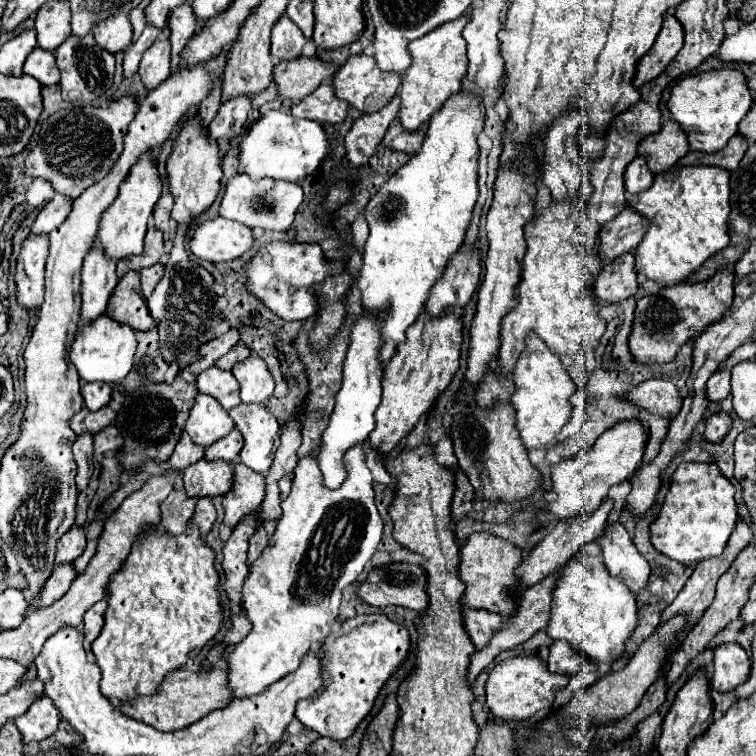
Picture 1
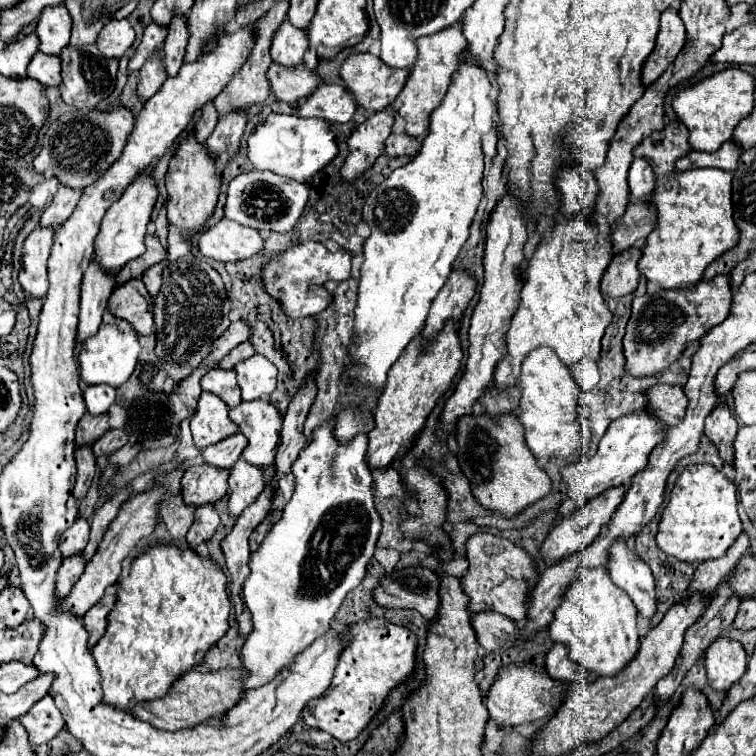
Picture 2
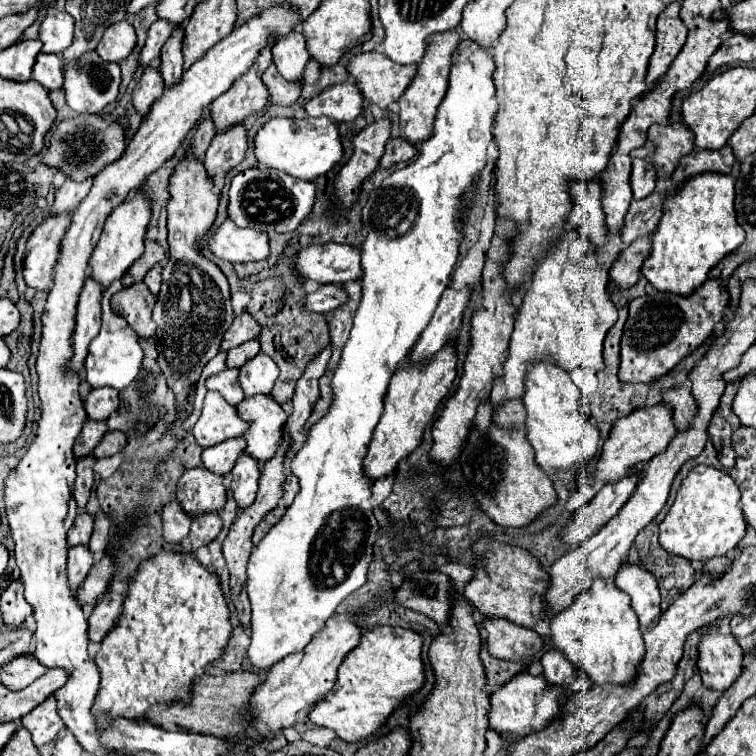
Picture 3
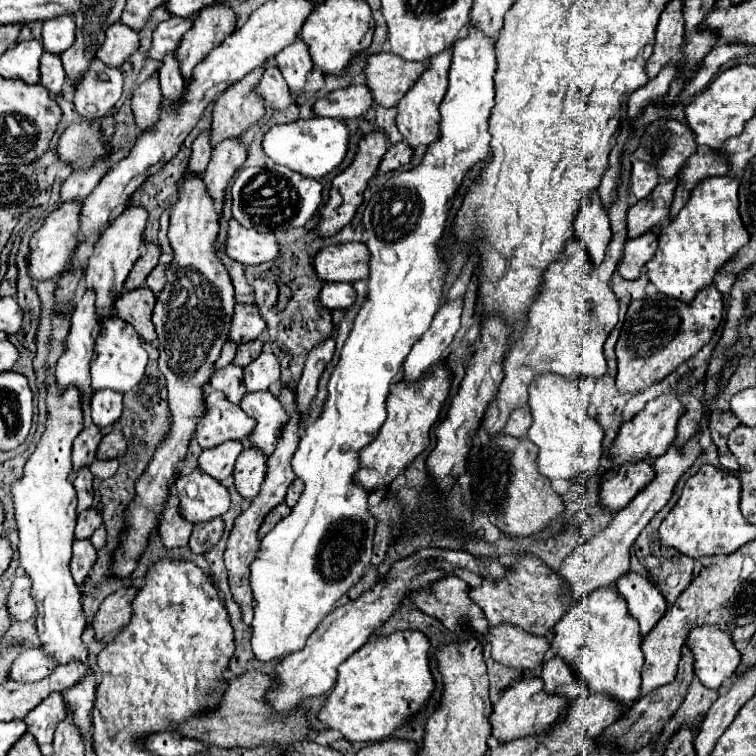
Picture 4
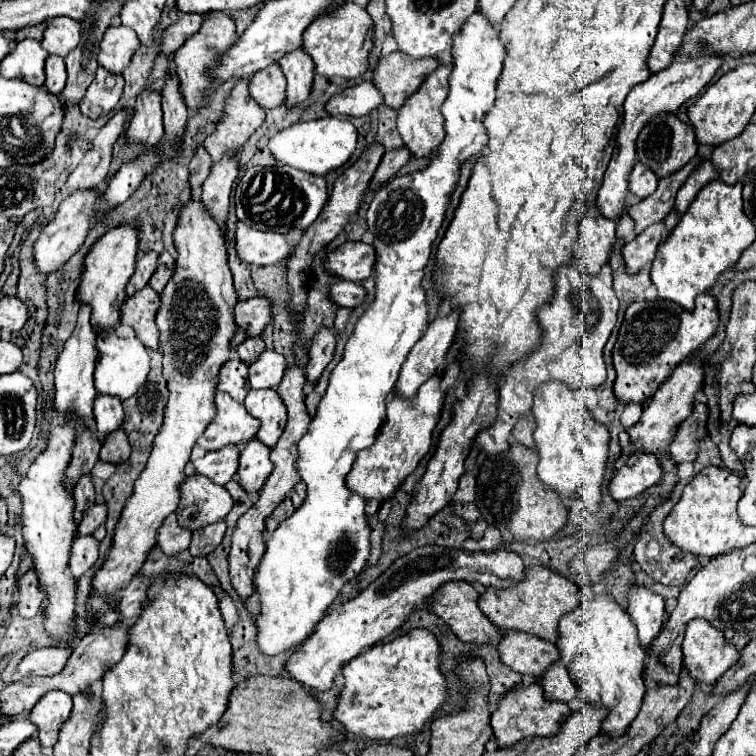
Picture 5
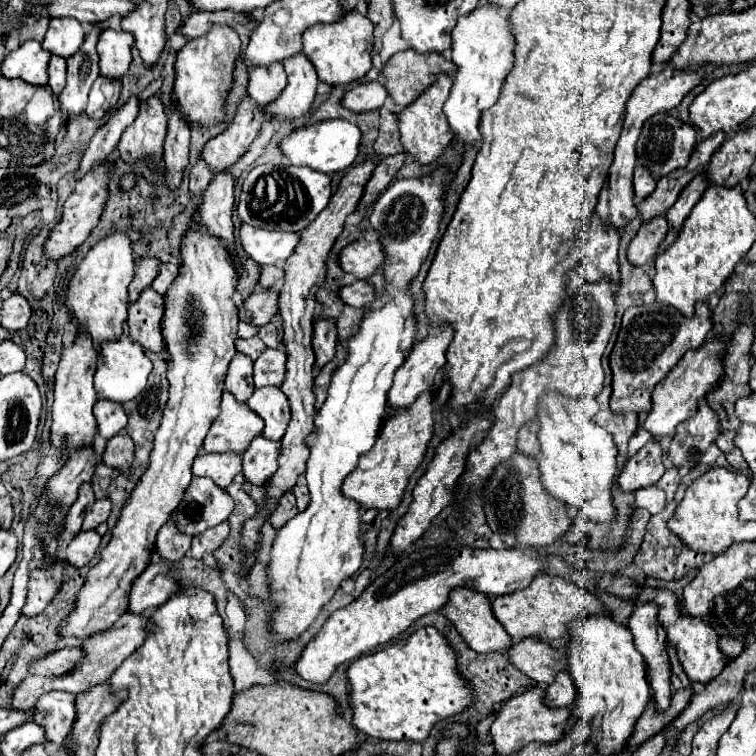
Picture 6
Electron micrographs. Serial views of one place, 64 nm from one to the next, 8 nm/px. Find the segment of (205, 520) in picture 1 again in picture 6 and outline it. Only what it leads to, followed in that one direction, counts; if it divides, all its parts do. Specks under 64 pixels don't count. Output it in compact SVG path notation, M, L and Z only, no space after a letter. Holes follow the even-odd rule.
M222 522L222 524L218 524L218 526L214 526L214 528L198 534L198 536L194 536L194 540L192 540L192 550L190 550L192 556L200 560L204 554L214 552L214 550L226 540L228 532L230 532L230 524L228 524L228 522Z

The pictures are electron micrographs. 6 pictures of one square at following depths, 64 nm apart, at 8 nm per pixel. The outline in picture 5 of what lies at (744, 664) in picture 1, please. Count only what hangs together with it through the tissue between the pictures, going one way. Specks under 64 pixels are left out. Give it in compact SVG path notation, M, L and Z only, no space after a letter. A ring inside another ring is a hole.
M690 620L682 642L684 668L692 680L712 686L738 660L736 648L706 620Z

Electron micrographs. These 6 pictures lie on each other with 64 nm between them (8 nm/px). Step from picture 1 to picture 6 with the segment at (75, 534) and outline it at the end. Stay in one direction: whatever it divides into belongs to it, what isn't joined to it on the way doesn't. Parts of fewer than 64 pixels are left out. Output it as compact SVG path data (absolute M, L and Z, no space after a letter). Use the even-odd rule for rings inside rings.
M110 498L96 500L94 506L90 506L88 512L86 512L86 516L84 516L82 530L92 530L92 528L96 528L100 522L106 522L108 516L110 516L110 510L112 510L112 502L110 502Z

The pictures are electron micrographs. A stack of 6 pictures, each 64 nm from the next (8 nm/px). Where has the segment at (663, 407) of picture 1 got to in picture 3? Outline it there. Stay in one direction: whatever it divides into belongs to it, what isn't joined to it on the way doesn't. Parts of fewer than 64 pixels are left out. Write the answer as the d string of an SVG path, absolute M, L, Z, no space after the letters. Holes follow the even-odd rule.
M678 386L674 390L668 390L662 400L670 400L674 404L674 422L678 432L686 432L692 424L692 418L698 414L698 404L690 392L688 386Z

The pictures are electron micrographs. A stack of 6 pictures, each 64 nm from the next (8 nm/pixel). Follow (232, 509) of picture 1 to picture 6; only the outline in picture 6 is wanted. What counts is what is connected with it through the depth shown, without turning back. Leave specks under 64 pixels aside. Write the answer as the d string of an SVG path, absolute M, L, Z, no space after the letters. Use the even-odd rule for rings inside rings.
M256 436L244 454L244 476L254 484L268 482L278 470L278 458L282 454L282 444Z

